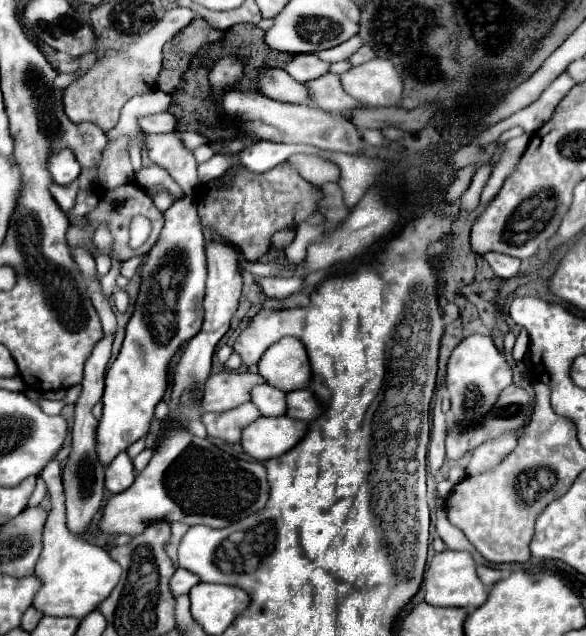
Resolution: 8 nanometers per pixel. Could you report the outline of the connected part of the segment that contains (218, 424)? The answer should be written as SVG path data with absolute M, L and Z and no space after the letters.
M247 402L241 404L239 408L227 410L227 412L205 412L203 414L203 424L207 428L207 436L211 438L221 438L225 442L239 442L241 430L255 418L259 418L259 410Z

